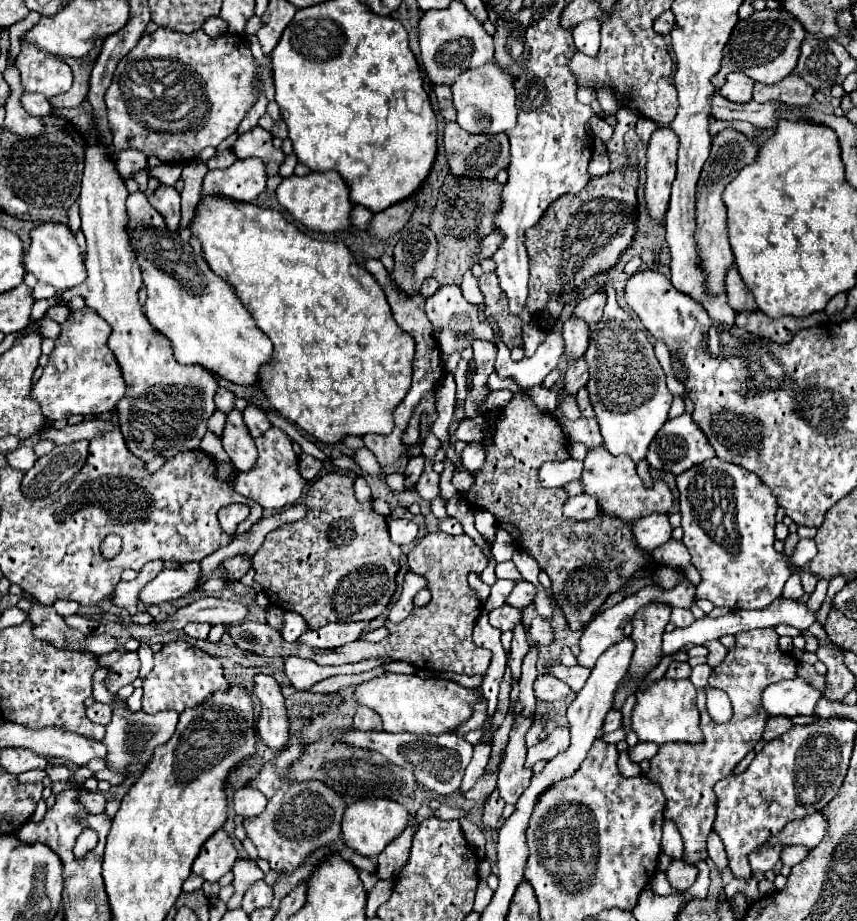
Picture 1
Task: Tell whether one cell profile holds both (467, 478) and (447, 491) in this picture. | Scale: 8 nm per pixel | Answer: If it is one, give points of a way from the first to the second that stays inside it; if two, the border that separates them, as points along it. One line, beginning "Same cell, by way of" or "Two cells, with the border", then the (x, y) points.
Two cells, with the border (456, 470), (452, 477), (452, 484), (459, 492), (459, 495)

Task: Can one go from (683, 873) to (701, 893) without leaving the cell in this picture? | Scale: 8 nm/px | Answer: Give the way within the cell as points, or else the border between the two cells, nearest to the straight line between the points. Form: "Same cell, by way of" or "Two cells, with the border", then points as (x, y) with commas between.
Two cells, with the border (681, 892), (686, 891), (695, 883), (695, 880), (697, 879), (697, 876), (699, 874), (699, 869), (696, 866)

